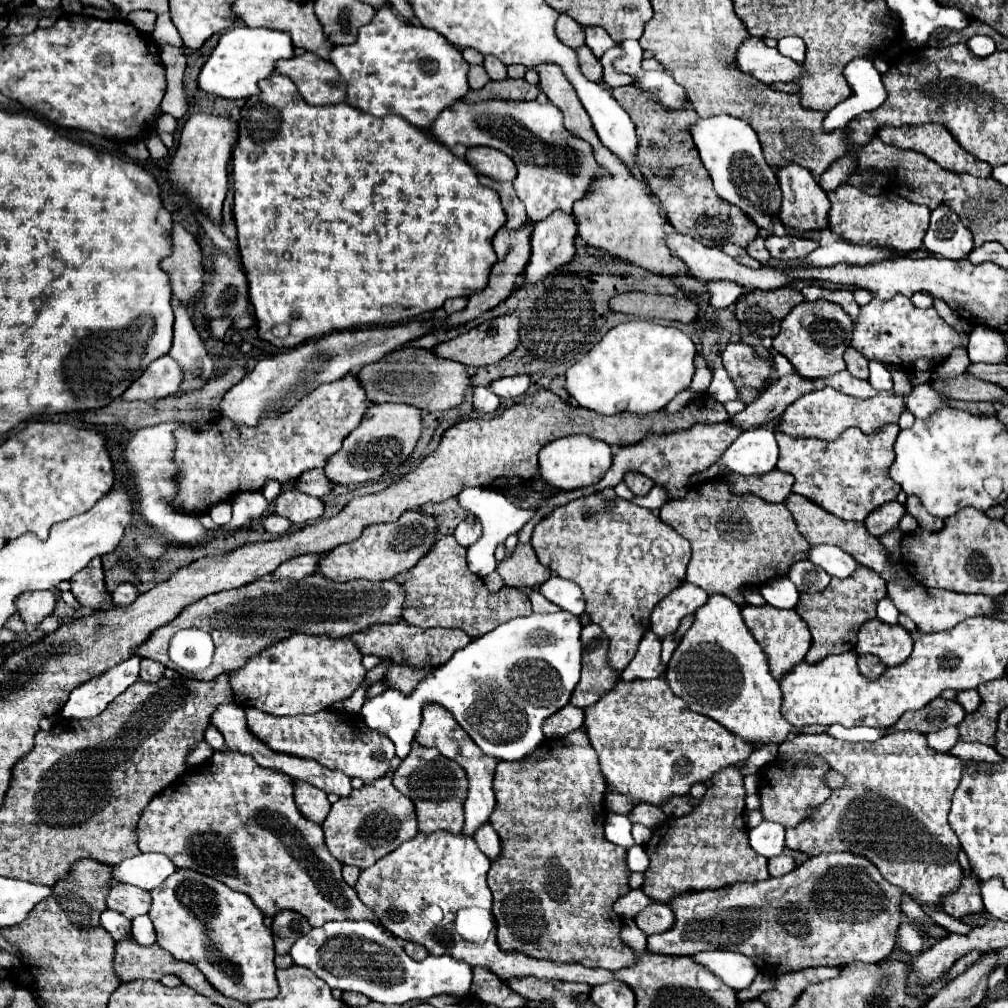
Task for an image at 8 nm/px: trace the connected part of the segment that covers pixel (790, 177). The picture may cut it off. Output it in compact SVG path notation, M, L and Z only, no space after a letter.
M788 163L788 165L782 165L782 169L776 169L776 177L778 177L778 185L782 189L780 219L782 219L784 227L790 229L792 235L824 229L828 225L826 217L828 217L830 201L828 201L826 193L822 191L822 187L818 187L812 173L808 169L804 169L804 167L800 167L800 165Z

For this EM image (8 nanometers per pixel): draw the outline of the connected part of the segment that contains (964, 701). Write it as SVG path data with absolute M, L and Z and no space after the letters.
M964 691L964 693L958 693L956 701L966 709L966 713L972 713L980 707L982 699L980 699L980 693L978 691Z

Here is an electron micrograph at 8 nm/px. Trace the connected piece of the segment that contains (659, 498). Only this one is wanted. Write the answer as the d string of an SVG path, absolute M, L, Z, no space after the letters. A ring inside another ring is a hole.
M654 486L648 495L644 497L637 496L631 501L636 505L639 505L641 507L644 507L650 510L655 508L659 509L668 500L667 494L668 492L663 487ZM656 490L657 490L657 493L656 493Z

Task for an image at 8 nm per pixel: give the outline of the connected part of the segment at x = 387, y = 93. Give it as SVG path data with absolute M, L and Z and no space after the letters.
M380 9L370 25L364 25L358 33L358 41L344 47L334 47L330 53L330 63L338 69L340 77L346 83L346 103L362 109L374 117L384 115L400 115L408 123L428 129L430 123L436 119L440 109L450 107L454 101L458 101L470 87L466 81L468 63L462 59L462 53L458 47L446 41L440 33L426 29L426 27L414 27L394 15L392 9Z

